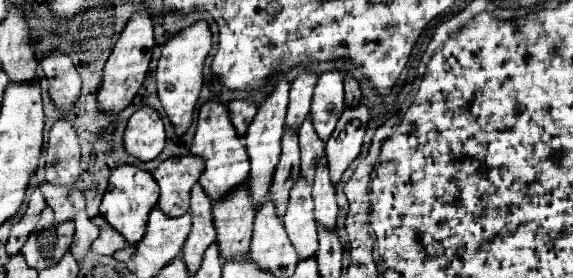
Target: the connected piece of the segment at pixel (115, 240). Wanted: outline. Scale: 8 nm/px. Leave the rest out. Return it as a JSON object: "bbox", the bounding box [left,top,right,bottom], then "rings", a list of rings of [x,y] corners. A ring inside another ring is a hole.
{"bbox":[91,216,127,256],"rings":[[[103,216],[93,218],[93,222],[95,222],[95,224],[99,226],[99,230],[101,230],[99,238],[97,238],[97,240],[93,242],[93,246],[91,246],[91,250],[93,250],[95,254],[113,256],[117,250],[121,250],[121,248],[127,246],[125,238],[123,238],[113,226],[109,226],[109,222],[107,222]]]}

